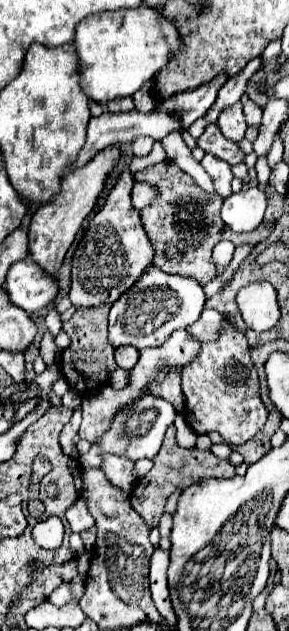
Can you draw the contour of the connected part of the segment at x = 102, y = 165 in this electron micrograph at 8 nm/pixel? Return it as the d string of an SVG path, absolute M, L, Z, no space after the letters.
M119 145L105 147L85 167L69 171L61 181L61 191L49 203L41 205L35 211L35 215L31 219L31 225L29 225L29 255L47 273L55 275L57 269L61 267L61 263L65 259L65 253L69 251L71 243L75 241L77 231L81 229L87 215L95 209L97 199L99 199L101 191L105 189L105 181L107 181L109 173L113 171L113 167L117 165L119 157L121 157Z

